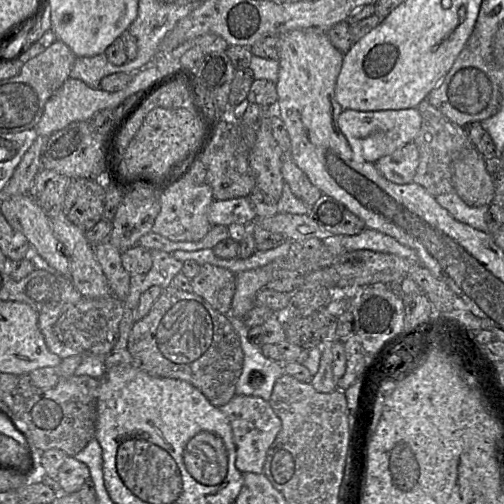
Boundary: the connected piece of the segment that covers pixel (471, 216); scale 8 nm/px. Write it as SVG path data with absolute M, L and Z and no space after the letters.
M455 191L441 194L435 197L435 199L457 221L467 224L481 232L490 233L490 229L485 221L485 214L488 211L489 205L470 207Z

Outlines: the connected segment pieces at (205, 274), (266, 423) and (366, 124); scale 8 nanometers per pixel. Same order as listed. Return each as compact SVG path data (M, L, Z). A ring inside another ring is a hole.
M204 264L191 279L191 291L222 314L230 314L235 290L236 274L224 267Z
M235 395L219 409L231 424L236 448L236 468L243 474L263 473L266 454L281 429L281 420L269 402L256 396Z
M417 108L382 111L346 109L338 117L338 126L346 137L354 158L359 162L371 163L412 142L420 130L421 122Z

